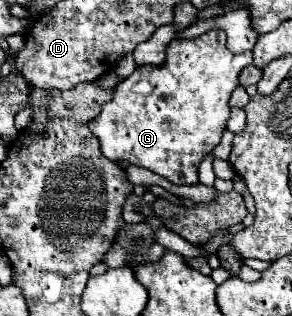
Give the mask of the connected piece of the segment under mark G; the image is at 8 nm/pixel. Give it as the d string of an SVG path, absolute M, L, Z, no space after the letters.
M209 30L207 34L201 34L197 38L177 38L177 40L171 40L171 44L167 46L167 56L165 56L165 62L161 66L137 66L135 72L121 80L113 92L113 98L109 102L105 102L101 106L101 114L97 118L93 118L89 122L89 128L91 132L99 138L101 142L101 152L103 156L107 156L109 160L113 162L119 162L119 160L127 160L129 164L135 164L135 166L143 166L143 168L149 168L151 172L167 178L169 182L173 184L197 184L197 170L199 170L199 164L203 160L203 156L211 154L211 150L219 144L221 140L221 134L225 130L225 122L229 120L229 96L231 92L239 86L239 72L253 62L253 52L241 52L241 54L233 54L225 48L225 32L223 30Z

